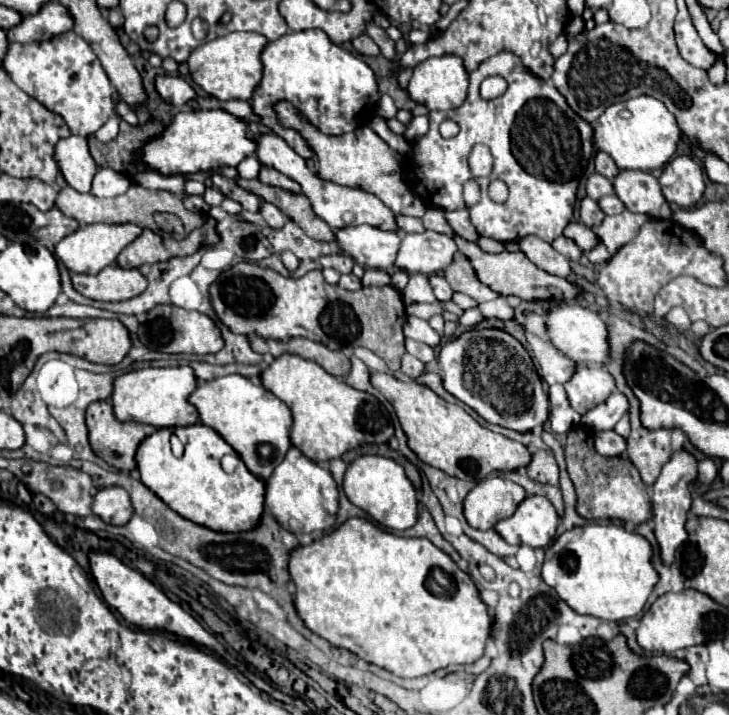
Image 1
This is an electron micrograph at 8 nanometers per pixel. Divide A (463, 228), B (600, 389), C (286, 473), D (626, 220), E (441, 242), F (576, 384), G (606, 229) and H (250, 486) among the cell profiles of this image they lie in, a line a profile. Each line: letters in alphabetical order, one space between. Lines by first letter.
A
B F
C
D G
E
H

